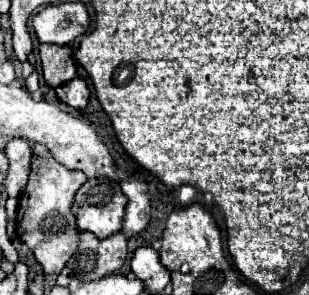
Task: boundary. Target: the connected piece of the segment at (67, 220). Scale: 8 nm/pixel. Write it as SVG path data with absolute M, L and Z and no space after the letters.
M42 144L32 146L32 172L26 190L18 200L16 236L34 252L36 260L44 268L44 274L60 274L70 256L78 248L80 232L76 228L72 204L76 192L86 180L88 178L84 172L68 170L64 164L58 164L46 146Z

